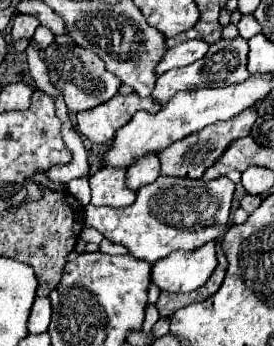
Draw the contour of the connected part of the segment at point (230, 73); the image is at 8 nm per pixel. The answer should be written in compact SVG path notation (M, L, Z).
M241 35L235 39L219 39L217 43L209 45L209 51L203 59L179 67L179 69L171 69L167 73L163 73L153 89L153 99L157 99L159 103L167 103L175 93L179 91L193 91L193 89L207 89L207 87L229 87L229 85L239 85L243 81L249 79L249 71L247 71L247 53L249 53L249 45L247 39L243 39Z

